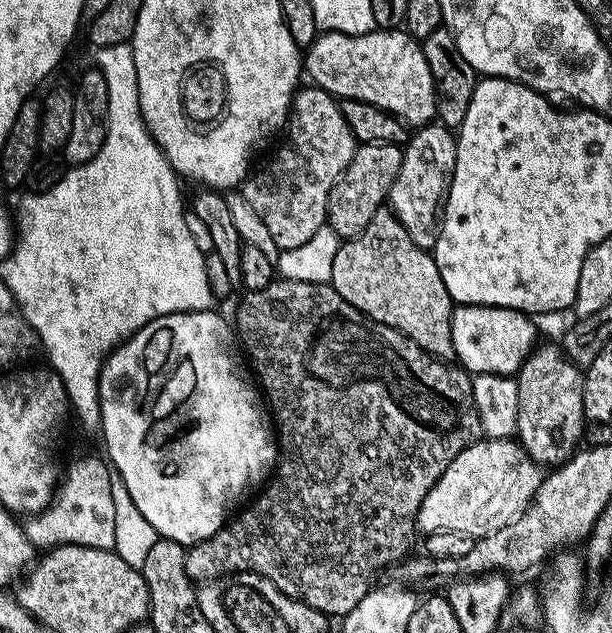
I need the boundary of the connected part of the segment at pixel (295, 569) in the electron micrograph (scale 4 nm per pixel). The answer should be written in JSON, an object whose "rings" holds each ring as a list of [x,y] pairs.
{"rings":[[[276,277],[264,289],[246,291],[243,296],[238,312],[232,315],[232,326],[245,358],[248,363],[250,358],[250,363],[254,366],[257,386],[272,416],[272,427],[276,432],[276,466],[264,489],[257,492],[258,500],[255,503],[247,502],[211,539],[186,547],[184,569],[190,580],[198,585],[209,579],[250,571],[253,575],[272,581],[272,585],[276,585],[280,593],[299,599],[320,614],[341,617],[352,613],[352,609],[356,609],[356,605],[364,601],[364,597],[372,590],[375,582],[373,579],[377,577],[378,571],[393,563],[401,564],[411,554],[410,546],[414,543],[414,535],[416,536],[418,510],[424,497],[428,497],[428,489],[436,485],[444,469],[452,465],[452,461],[462,450],[483,438],[474,400],[474,380],[470,372],[461,366],[432,357],[404,333],[372,321],[364,313],[360,313],[348,300],[340,297],[340,293],[336,293],[336,289],[329,283],[309,283]]]}

